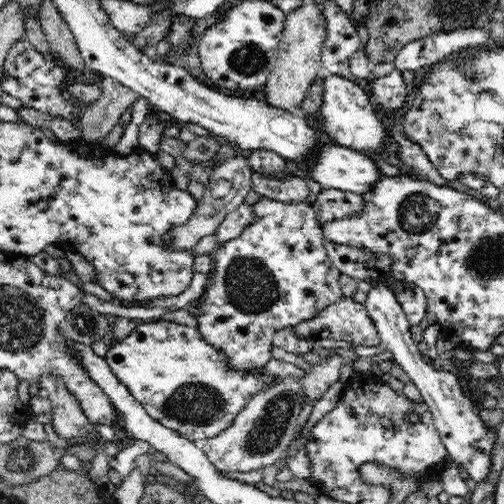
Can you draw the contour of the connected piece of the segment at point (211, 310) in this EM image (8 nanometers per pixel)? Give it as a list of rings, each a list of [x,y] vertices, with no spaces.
[[[262,197],[258,202],[253,204],[253,206],[256,220],[254,220],[244,232],[241,232],[233,239],[223,242],[222,246],[216,249],[212,254],[214,272],[213,284],[206,292],[202,307],[196,312],[196,327],[199,329],[199,333],[203,336],[204,340],[208,341],[208,344],[216,344],[216,348],[220,348],[219,351],[223,352],[224,356],[228,356],[227,363],[232,364],[232,368],[263,368],[264,365],[273,358],[270,354],[270,350],[272,350],[274,334],[276,334],[280,328],[291,328],[303,320],[311,319],[314,315],[320,314],[327,306],[343,298],[339,284],[341,272],[334,266],[332,259],[328,256],[324,239],[322,239],[323,233],[321,232],[321,228],[319,228],[316,212],[313,210],[311,201],[308,200],[306,203],[289,203]]]

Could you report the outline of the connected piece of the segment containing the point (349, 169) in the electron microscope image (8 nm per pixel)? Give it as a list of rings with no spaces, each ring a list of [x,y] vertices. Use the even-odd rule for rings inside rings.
[[[328,142],[320,146],[320,156],[316,156],[316,164],[308,168],[308,176],[320,183],[323,189],[354,192],[360,196],[364,192],[370,192],[382,180],[375,158]]]

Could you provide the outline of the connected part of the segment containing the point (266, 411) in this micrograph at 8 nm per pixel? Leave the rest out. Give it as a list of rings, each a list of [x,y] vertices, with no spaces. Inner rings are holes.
[[[286,376],[271,387],[252,395],[247,405],[236,415],[232,427],[226,428],[218,436],[206,439],[203,451],[218,471],[260,471],[284,456],[296,434],[296,420],[303,404],[304,387],[300,386],[300,379]]]

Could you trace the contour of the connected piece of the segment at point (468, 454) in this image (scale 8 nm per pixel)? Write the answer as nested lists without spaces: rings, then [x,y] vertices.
[[[386,282],[370,290],[364,305],[377,328],[381,345],[392,352],[394,360],[408,374],[420,391],[426,406],[429,406],[435,428],[447,448],[449,457],[454,463],[462,464],[470,474],[470,478],[477,484],[486,480],[492,468],[492,449],[498,430],[486,428],[478,416],[478,406],[474,406],[470,398],[464,396],[456,375],[442,367],[435,368],[432,363],[428,364],[423,360],[419,346],[410,334],[412,325]]]

